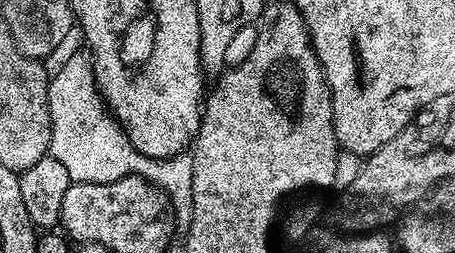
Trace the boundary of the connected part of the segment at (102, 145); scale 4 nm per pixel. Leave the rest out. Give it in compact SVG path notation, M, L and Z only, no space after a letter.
M85 50L76 53L76 57L70 58L60 73L49 76L48 85L48 109L50 110L50 154L68 173L71 183L109 183L112 179L119 179L125 175L148 176L151 183L162 188L166 196L170 198L171 208L177 222L182 225L189 224L192 213L192 157L189 153L173 155L171 159L149 159L144 157L128 141L128 137L122 132L122 126L118 120L110 114L105 99L98 91L98 84L94 81L94 60Z

